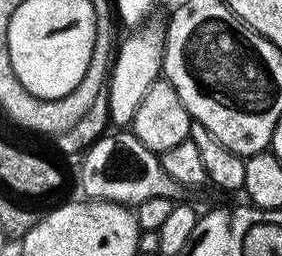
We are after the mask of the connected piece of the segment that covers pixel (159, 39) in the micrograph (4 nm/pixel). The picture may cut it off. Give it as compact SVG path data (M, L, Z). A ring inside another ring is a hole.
M149 23L139 30L133 31L132 36L124 45L119 45L110 69L110 83L106 88L106 112L117 125L117 129L127 129L138 114L138 106L146 98L150 86L161 79L164 71L165 25Z

